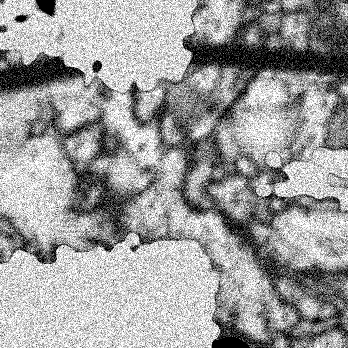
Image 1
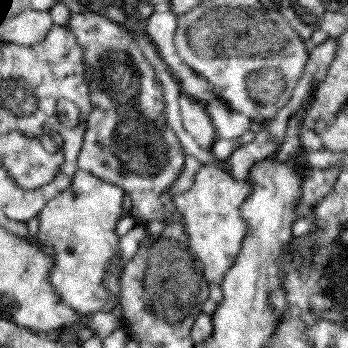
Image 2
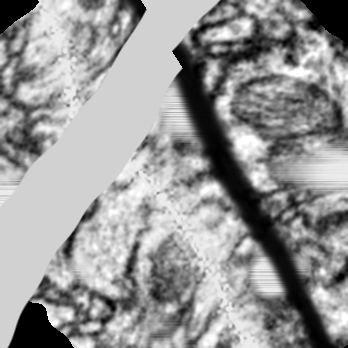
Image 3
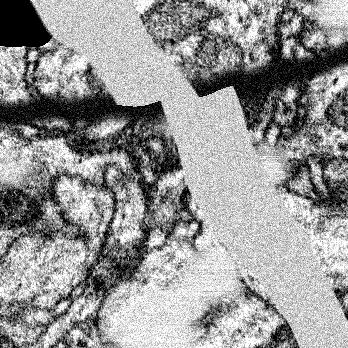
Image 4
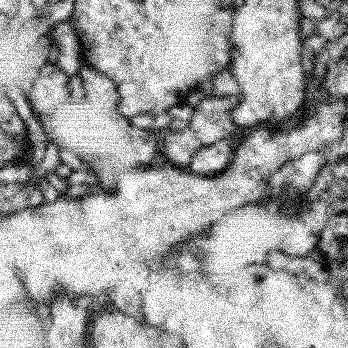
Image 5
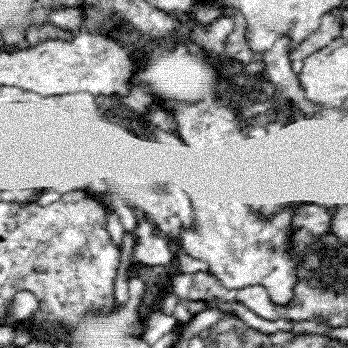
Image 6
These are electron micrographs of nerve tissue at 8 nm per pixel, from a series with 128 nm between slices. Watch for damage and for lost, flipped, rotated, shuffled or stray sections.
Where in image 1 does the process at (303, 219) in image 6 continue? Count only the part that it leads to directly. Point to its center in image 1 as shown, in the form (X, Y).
(46, 112)

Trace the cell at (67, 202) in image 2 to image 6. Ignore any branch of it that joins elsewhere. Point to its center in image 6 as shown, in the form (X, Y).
(334, 72)

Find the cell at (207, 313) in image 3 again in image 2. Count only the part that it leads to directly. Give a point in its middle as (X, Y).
(212, 222)

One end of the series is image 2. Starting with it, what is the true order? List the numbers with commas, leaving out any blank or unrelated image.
2, 3, 4, 1, 5, 6

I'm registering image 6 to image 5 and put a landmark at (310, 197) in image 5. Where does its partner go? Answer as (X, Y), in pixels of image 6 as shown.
(183, 12)

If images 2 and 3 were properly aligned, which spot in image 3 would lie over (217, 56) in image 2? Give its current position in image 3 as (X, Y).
(280, 126)

